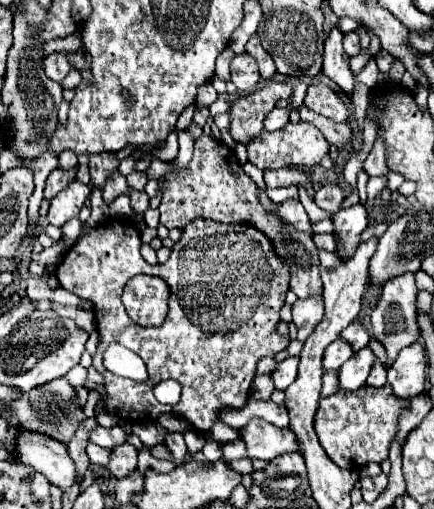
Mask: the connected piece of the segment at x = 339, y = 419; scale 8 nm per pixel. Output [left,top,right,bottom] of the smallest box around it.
[314,384,410,470]

